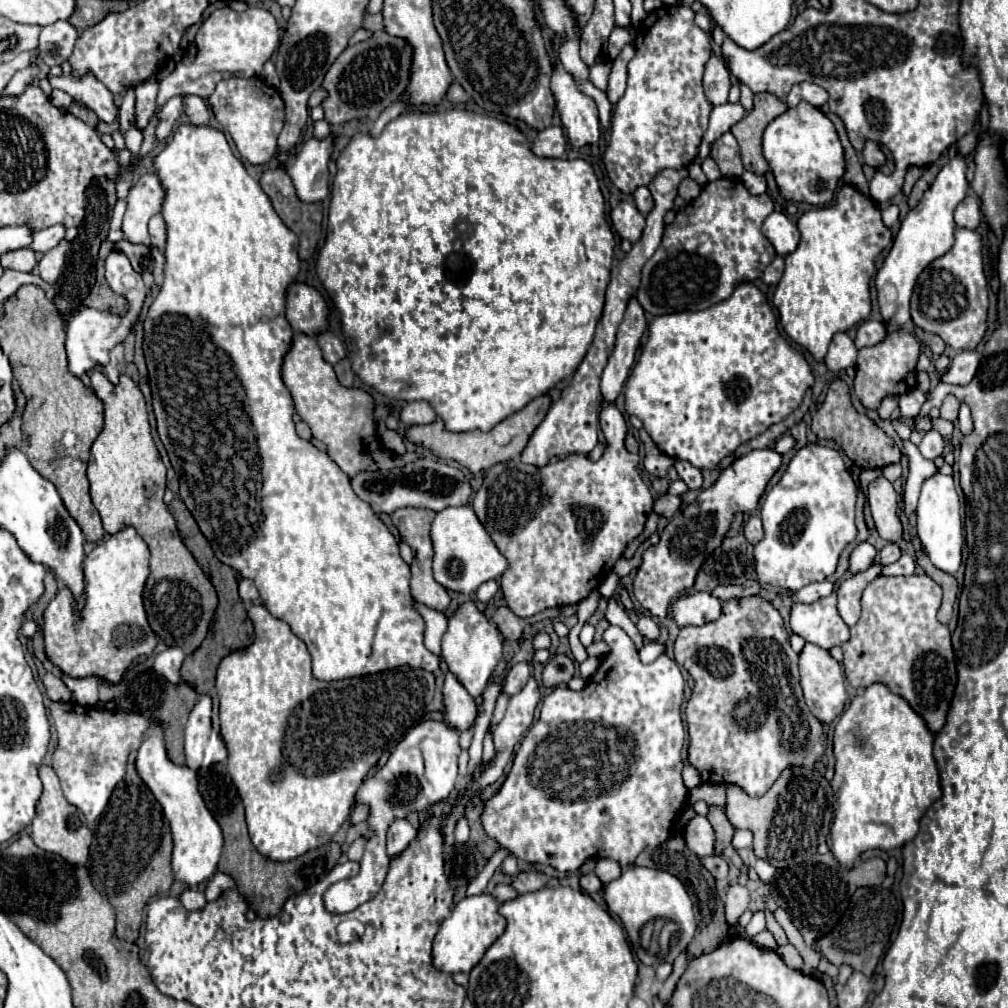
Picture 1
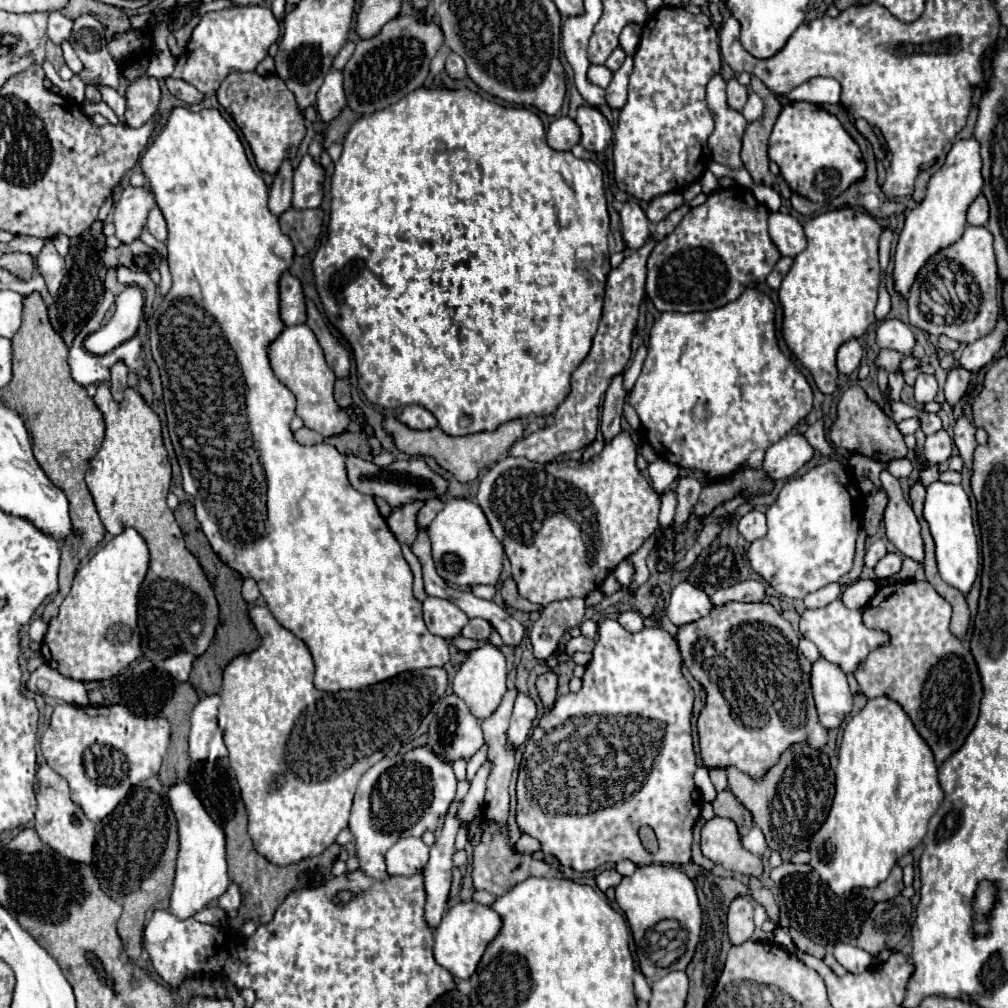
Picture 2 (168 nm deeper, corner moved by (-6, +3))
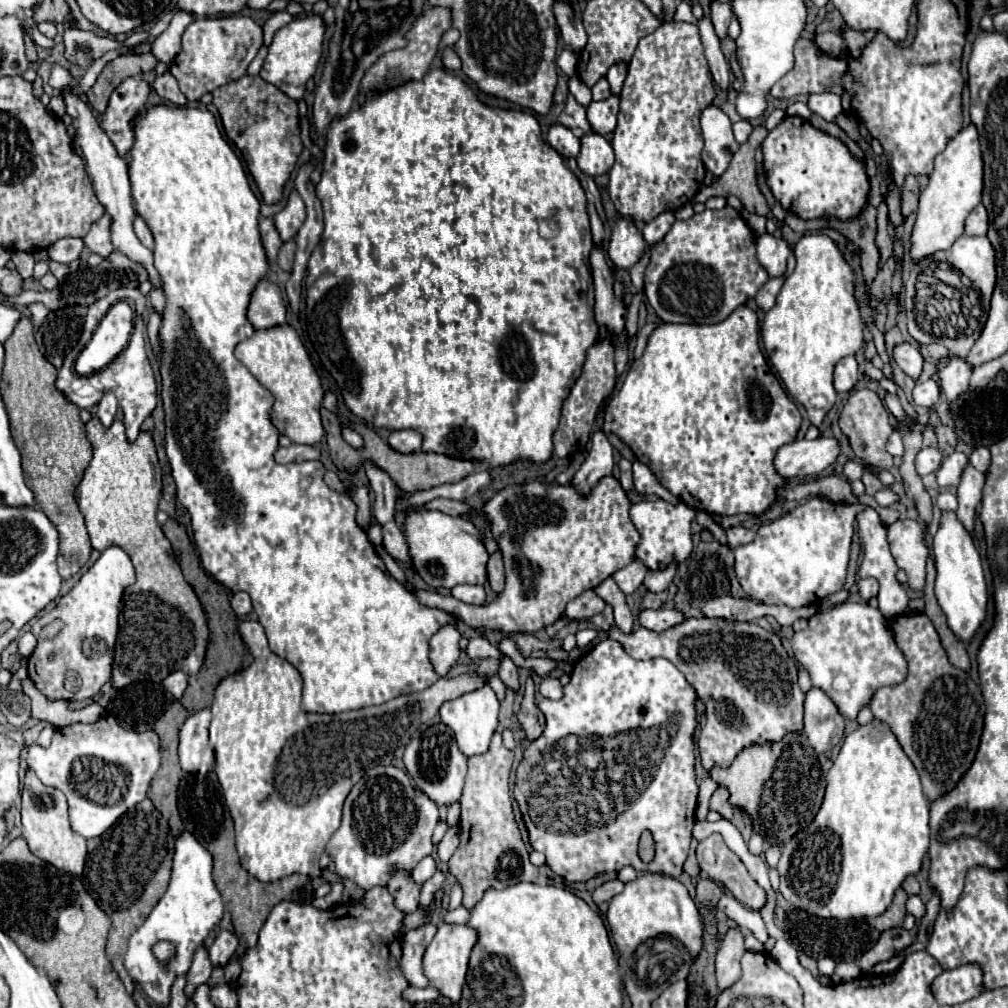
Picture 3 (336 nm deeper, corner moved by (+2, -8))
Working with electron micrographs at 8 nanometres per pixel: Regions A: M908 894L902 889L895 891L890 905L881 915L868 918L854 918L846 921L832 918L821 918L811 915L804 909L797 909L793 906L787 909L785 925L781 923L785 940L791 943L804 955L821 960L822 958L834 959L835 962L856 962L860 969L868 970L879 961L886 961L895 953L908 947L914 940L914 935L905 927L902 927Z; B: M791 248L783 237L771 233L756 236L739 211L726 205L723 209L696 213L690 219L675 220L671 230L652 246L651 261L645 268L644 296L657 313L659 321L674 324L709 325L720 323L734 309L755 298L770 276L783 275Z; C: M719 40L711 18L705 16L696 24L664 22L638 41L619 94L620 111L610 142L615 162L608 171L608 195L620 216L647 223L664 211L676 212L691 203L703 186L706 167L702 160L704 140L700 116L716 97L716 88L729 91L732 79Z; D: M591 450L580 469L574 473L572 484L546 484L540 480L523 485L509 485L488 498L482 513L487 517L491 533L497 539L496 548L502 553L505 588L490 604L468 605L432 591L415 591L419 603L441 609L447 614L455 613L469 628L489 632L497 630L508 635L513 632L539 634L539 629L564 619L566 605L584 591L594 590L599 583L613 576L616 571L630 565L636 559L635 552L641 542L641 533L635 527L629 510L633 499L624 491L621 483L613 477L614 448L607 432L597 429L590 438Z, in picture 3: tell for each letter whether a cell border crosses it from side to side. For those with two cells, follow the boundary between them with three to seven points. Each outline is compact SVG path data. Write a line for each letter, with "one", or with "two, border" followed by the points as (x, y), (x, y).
A: two, border (900, 924), (883, 930), (875, 939), (875, 942), (859, 957), (857, 962)
B: two, border (756, 236), (756, 258), (769, 276)
C: two, border (696, 23), (708, 69), (716, 87)
D: two, border (611, 474), (605, 474), (585, 493), (578, 490), (572, 483)

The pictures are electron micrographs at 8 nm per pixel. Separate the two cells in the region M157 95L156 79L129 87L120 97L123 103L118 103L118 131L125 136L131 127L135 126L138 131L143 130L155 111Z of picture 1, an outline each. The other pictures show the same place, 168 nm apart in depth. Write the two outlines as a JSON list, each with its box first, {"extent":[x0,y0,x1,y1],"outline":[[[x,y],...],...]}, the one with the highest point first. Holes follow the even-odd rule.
[{"extent":[134,80,158,131],"outline":[[[158,80],[150,81],[134,86],[135,102],[135,124],[138,131],[148,125],[156,107],[156,97],[158,95]]]},{"extent":[118,87,136,136],"outline":[[[134,87],[129,89],[121,95],[118,105],[118,131],[125,136],[125,133],[134,127],[135,124],[135,102],[136,96],[134,95]]]}]

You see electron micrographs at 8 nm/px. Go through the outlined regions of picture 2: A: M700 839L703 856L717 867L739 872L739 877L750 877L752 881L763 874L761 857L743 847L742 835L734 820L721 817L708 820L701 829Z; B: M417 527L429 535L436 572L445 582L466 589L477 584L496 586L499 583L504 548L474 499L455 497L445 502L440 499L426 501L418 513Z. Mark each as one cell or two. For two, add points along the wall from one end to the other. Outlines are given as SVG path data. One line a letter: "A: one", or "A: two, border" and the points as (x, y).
A: one
B: two, border (444, 502), (426, 527), (426, 530)

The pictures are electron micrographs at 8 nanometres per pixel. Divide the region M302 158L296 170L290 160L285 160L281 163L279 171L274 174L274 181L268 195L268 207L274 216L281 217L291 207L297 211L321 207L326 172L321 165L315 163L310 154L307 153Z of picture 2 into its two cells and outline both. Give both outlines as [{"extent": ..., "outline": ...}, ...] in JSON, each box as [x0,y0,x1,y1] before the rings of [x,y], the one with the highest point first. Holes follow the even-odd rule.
[{"extent":[292,153,326,211],"outline":[[[307,153],[302,158],[293,175],[292,207],[297,211],[321,207],[324,198],[324,181],[326,180],[324,168],[317,165],[310,154]]]},{"extent":[268,160,294,217],"outline":[[[290,160],[281,163],[279,171],[274,174],[274,181],[269,188],[268,207],[271,214],[281,217],[292,207],[292,187],[294,168]]]}]

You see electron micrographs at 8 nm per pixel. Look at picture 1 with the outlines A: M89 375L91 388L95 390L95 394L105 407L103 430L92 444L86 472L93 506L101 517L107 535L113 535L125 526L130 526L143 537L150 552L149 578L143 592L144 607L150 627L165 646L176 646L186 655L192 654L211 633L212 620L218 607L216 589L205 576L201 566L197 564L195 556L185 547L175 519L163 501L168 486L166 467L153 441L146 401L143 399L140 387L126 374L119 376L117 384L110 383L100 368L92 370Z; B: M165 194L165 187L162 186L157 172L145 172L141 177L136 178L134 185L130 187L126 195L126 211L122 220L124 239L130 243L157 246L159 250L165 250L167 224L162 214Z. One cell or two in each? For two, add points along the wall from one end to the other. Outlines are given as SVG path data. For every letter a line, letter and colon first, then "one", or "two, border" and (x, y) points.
A: one
B: two, border (161, 214), (155, 214), (147, 224), (152, 245)

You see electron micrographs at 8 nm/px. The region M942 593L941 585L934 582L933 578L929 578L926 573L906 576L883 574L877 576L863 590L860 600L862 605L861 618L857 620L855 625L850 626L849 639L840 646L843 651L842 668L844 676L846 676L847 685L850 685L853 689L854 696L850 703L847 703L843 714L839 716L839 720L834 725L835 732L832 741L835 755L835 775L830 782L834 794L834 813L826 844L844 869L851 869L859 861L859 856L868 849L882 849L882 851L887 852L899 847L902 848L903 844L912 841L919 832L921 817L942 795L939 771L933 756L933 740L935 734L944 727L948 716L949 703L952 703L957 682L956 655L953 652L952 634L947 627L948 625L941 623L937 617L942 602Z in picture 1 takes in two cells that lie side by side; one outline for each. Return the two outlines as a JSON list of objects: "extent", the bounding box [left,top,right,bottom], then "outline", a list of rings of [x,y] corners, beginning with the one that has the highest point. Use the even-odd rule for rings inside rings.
[{"extent":[840,573,957,734],"outline":[[[926,573],[906,576],[888,576],[883,574],[877,576],[876,579],[873,579],[873,581],[865,587],[865,590],[863,590],[860,600],[862,605],[861,618],[857,620],[855,625],[850,626],[849,639],[840,646],[843,651],[842,668],[844,670],[844,676],[846,676],[847,685],[850,685],[853,691],[867,687],[873,683],[885,683],[885,686],[889,686],[894,694],[901,695],[901,698],[905,698],[906,702],[913,707],[913,710],[917,711],[917,714],[921,715],[922,719],[925,719],[926,726],[929,727],[929,730],[932,731],[933,734],[938,733],[944,727],[945,720],[948,716],[949,703],[952,703],[957,682],[956,655],[953,652],[952,634],[951,631],[949,631],[949,627],[947,627],[948,625],[941,623],[937,617],[937,612],[942,602],[942,593],[941,585],[934,582],[933,578],[929,578],[929,575],[926,575]]]},{"extent":[826,683,942,869],"outline":[[[873,683],[854,691],[852,700],[850,703],[847,703],[843,714],[839,716],[839,720],[835,723],[834,727],[835,732],[832,741],[835,755],[835,775],[830,782],[834,794],[834,813],[826,844],[831,853],[833,853],[833,856],[838,860],[840,866],[844,869],[851,869],[859,861],[859,856],[868,849],[882,849],[882,851],[887,852],[888,850],[899,847],[902,848],[903,844],[912,841],[919,832],[919,821],[921,817],[923,817],[927,809],[931,808],[931,805],[937,802],[942,795],[941,782],[937,763],[933,756],[933,740],[935,739],[935,734],[929,730],[929,727],[926,726],[925,719],[922,719],[921,715],[918,715],[917,711],[913,710],[913,707],[906,702],[906,699],[901,698],[901,695],[894,694],[889,686],[885,686],[885,683]]]}]

